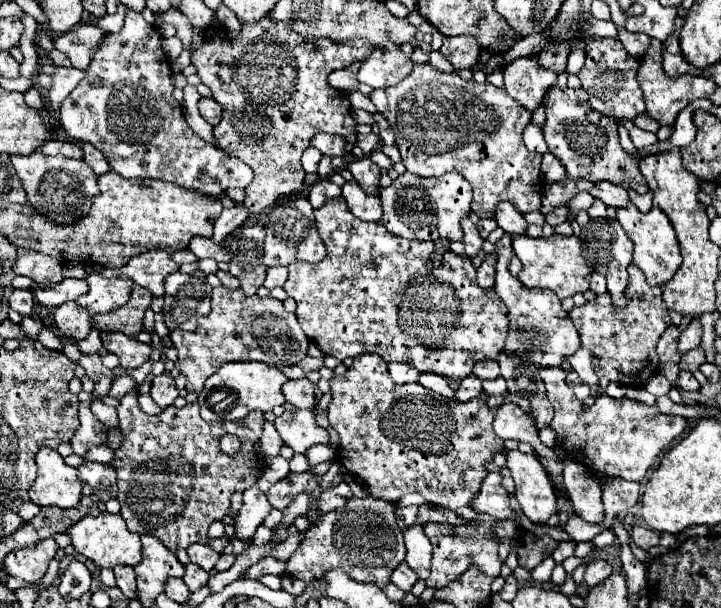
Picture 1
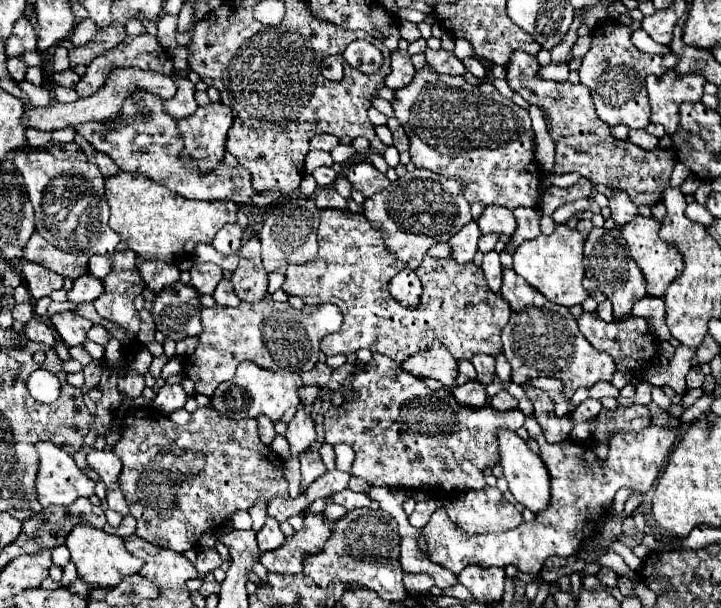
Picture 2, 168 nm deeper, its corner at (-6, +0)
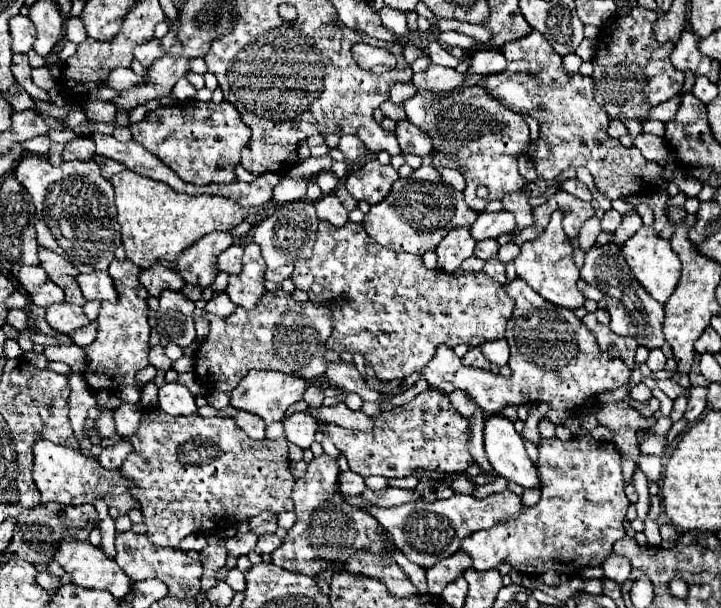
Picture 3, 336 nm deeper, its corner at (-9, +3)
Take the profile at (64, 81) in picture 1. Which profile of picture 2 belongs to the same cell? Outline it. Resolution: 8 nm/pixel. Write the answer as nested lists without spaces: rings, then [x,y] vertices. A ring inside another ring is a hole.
[[[73,127],[59,129],[59,131],[51,133],[51,141],[53,143],[67,143],[67,141],[73,141],[73,137],[75,137],[75,129]]]

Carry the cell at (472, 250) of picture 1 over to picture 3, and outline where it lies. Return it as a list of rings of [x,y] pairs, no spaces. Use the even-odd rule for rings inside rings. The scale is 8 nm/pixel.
[[[454,228],[454,232],[446,234],[442,242],[438,244],[438,268],[444,272],[454,272],[460,268],[460,264],[474,254],[476,240],[470,234],[470,228]]]

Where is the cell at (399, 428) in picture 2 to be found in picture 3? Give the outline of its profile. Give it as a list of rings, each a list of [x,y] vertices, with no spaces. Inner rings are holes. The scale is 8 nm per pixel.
[[[428,388],[412,402],[372,416],[372,430],[348,430],[334,422],[326,422],[326,436],[348,458],[350,470],[360,476],[404,478],[414,470],[424,468],[438,474],[460,474],[474,464],[468,442],[472,438],[470,422],[458,416],[444,392]]]

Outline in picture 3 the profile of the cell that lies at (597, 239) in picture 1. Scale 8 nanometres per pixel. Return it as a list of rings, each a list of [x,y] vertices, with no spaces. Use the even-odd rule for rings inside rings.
[[[612,242],[594,244],[586,252],[586,260],[584,260],[584,266],[580,268],[580,272],[590,286],[596,286],[604,294],[604,300],[608,302],[606,310],[610,314],[610,328],[616,334],[636,336],[638,344],[646,346],[646,348],[660,348],[664,344],[664,334],[662,334],[664,306],[660,302],[656,302],[654,298],[650,298],[646,288],[642,288],[642,284],[638,284],[628,262],[624,260],[622,246],[612,244]]]

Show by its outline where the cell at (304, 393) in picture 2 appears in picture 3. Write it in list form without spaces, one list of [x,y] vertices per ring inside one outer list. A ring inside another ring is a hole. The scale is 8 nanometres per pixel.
[[[310,386],[306,392],[304,392],[304,402],[308,406],[320,406],[324,400],[324,392],[320,386]]]

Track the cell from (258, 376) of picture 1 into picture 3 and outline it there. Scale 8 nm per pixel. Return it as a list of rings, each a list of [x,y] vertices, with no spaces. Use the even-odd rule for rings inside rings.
[[[254,370],[246,378],[242,378],[238,386],[230,392],[230,406],[234,406],[236,410],[254,412],[262,416],[266,424],[272,424],[272,422],[284,420],[288,406],[300,402],[306,388],[308,388],[308,382],[298,376],[290,376],[282,372],[268,372],[268,370]]]

